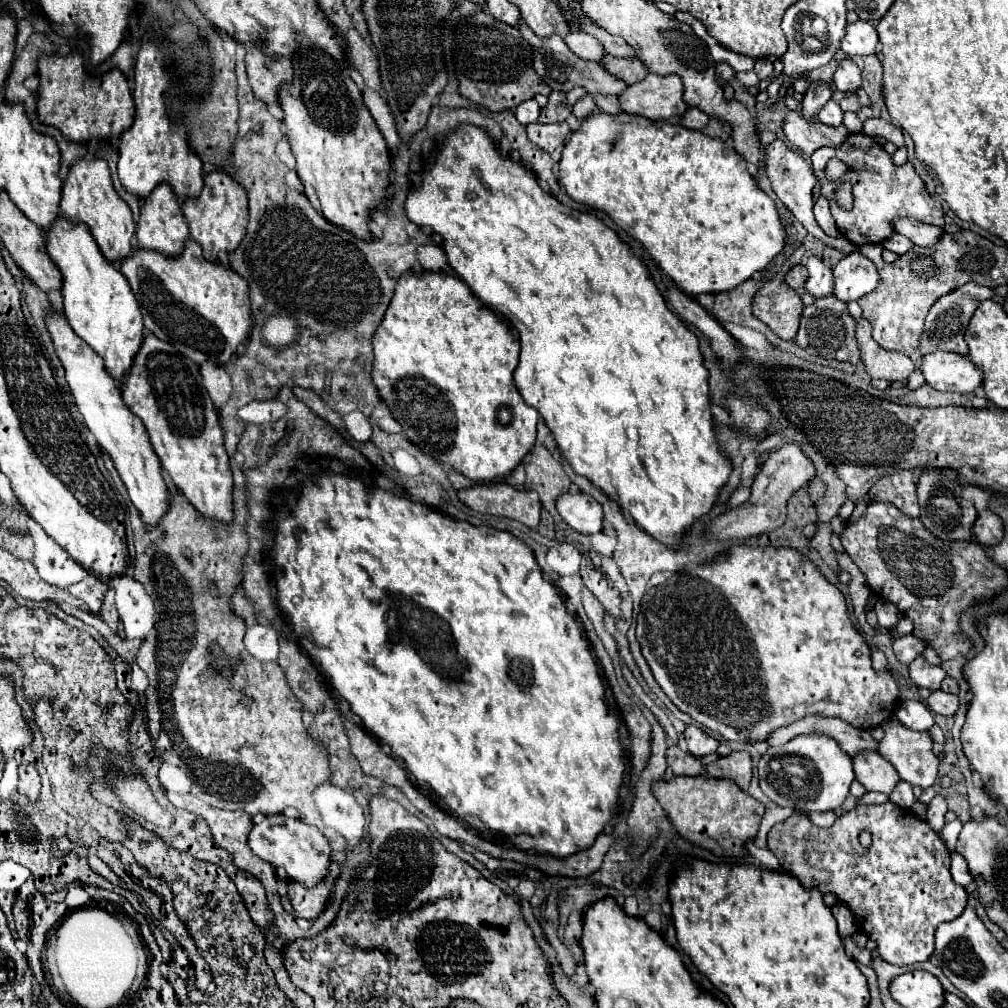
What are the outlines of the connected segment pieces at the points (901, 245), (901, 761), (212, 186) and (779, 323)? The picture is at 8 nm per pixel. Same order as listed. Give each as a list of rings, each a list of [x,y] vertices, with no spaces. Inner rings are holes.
[[[896,232],[893,233],[889,239],[886,239],[882,242],[882,245],[885,249],[896,253],[897,255],[904,254],[913,248],[914,244],[905,236],[901,236]]]
[[[891,718],[889,722],[885,722],[883,728],[885,728],[885,738],[879,742],[879,752],[881,752],[881,756],[885,760],[889,760],[895,766],[895,770],[901,776],[901,780],[905,780],[905,782],[909,782],[913,786],[921,786],[921,788],[933,786],[935,778],[937,778],[939,758],[933,752],[933,738],[931,738],[931,734],[927,730],[925,732],[911,730],[907,726],[903,726],[897,718]]]
[[[211,172],[205,176],[205,186],[199,198],[187,198],[181,204],[181,212],[189,224],[191,240],[201,244],[207,260],[219,262],[219,252],[233,252],[245,236],[249,214],[247,214],[247,194],[245,190],[225,172]]]
[[[799,246],[779,268],[779,272],[765,282],[765,286],[755,294],[753,300],[753,314],[759,316],[775,334],[783,340],[793,340],[799,330],[799,318],[803,312],[803,302],[799,294],[787,288],[783,276],[801,262],[805,248]]]

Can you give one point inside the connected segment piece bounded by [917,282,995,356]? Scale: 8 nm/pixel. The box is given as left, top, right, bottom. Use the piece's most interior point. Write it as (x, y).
(944, 329)

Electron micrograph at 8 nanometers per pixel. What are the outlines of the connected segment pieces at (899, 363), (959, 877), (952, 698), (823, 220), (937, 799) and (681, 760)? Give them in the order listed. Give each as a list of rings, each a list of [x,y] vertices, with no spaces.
[[[865,318],[857,320],[855,334],[861,348],[861,360],[871,378],[887,378],[895,382],[909,378],[909,374],[915,370],[915,362],[903,352],[891,352],[875,344],[871,338],[871,324]]]
[[[951,852],[951,874],[955,884],[961,884],[961,886],[967,886],[973,880],[967,870],[967,862],[957,852]]]
[[[943,690],[933,692],[927,698],[927,706],[935,712],[935,714],[943,714],[943,716],[953,716],[959,708],[959,698],[957,694],[947,694]]]
[[[819,196],[819,198],[815,198],[815,218],[817,218],[817,222],[819,222],[819,226],[825,230],[825,234],[829,234],[829,236],[839,236],[839,230],[837,230],[837,226],[835,226],[835,220],[831,218],[831,214],[829,214],[829,200],[827,198],[823,198],[823,196]]]
[[[936,795],[928,804],[927,823],[937,833],[940,833],[945,825],[945,815],[948,805],[945,797]]]
[[[671,746],[667,750],[667,764],[677,776],[697,776],[703,774],[703,764],[691,756],[691,752],[683,752],[679,746]]]

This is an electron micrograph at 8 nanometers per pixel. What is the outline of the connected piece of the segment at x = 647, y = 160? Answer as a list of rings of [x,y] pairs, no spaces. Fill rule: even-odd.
[[[593,112],[589,118],[585,118],[581,122],[579,130],[571,134],[569,144],[565,144],[565,148],[563,148],[563,156],[559,162],[559,184],[565,188],[565,192],[575,202],[581,202],[595,210],[605,212],[617,226],[621,226],[627,234],[631,234],[635,240],[639,240],[645,246],[645,250],[659,262],[659,266],[673,278],[673,282],[691,296],[717,294],[717,292],[739,286],[741,282],[749,280],[755,272],[763,270],[785,246],[785,228],[779,220],[775,202],[765,192],[761,192],[755,178],[749,174],[747,162],[743,160],[743,156],[739,156],[733,148],[729,148],[727,142],[721,138],[709,138],[701,132],[687,130],[681,124],[673,124],[667,120],[649,120],[649,118],[643,118],[637,114],[627,114],[627,112],[621,112],[617,116],[611,116],[605,112]]]

